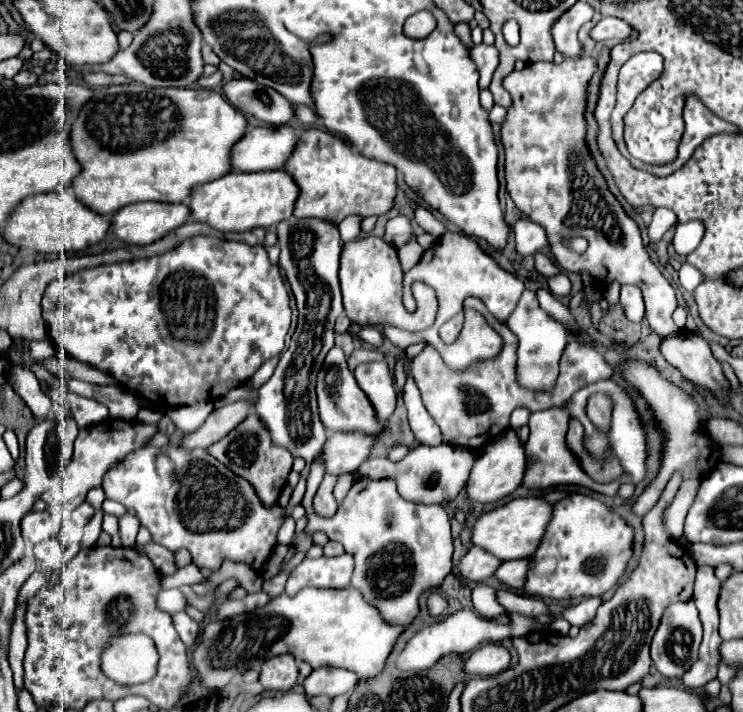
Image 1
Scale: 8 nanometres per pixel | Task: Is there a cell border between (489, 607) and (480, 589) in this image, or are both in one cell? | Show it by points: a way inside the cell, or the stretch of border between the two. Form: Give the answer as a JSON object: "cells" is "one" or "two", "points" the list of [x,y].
{"cells":"one","points":[[484,598]]}

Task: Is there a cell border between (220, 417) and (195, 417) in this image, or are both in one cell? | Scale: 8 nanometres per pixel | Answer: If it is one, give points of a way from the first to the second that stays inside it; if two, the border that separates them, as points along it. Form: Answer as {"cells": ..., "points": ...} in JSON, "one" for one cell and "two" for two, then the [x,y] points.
{"cells":"two","points":[[184,434],[192,434],[193,432],[196,432],[206,422],[206,419],[209,417],[209,414],[211,414],[211,412],[214,410],[214,407]]}

